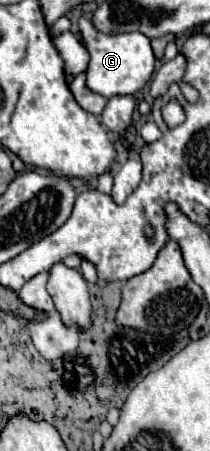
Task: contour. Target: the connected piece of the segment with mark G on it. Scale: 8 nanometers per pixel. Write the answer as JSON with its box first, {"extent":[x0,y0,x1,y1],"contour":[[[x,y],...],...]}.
{"extent":[79,19,156,99],"contour":[[[79,19],[79,29],[82,41],[90,53],[90,63],[86,69],[86,87],[104,99],[116,95],[134,95],[140,91],[154,73],[156,57],[150,47],[150,39],[138,31],[134,33],[120,33],[120,35],[106,35],[92,27],[88,19]]]}

